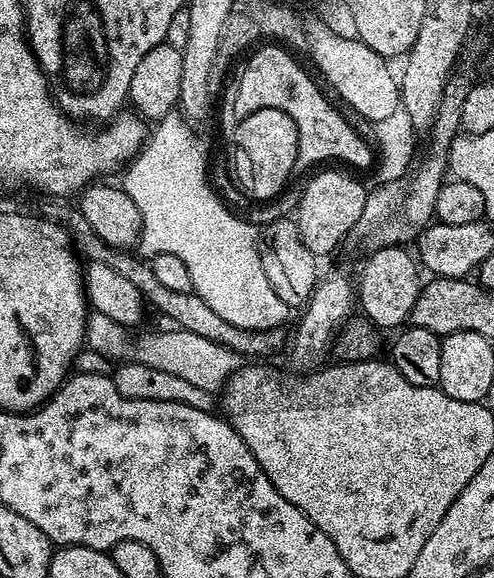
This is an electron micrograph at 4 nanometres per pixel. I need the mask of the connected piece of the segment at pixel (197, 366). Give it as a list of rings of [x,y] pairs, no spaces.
[[[93,311],[85,319],[84,344],[88,348],[90,345],[99,356],[110,357],[113,363],[134,361],[157,371],[170,372],[212,395],[224,390],[229,376],[239,368],[237,354],[219,343],[211,343],[211,339],[203,339],[184,331],[172,332],[153,333],[143,341],[133,342],[126,326],[116,325],[114,321],[107,319],[107,315]]]

